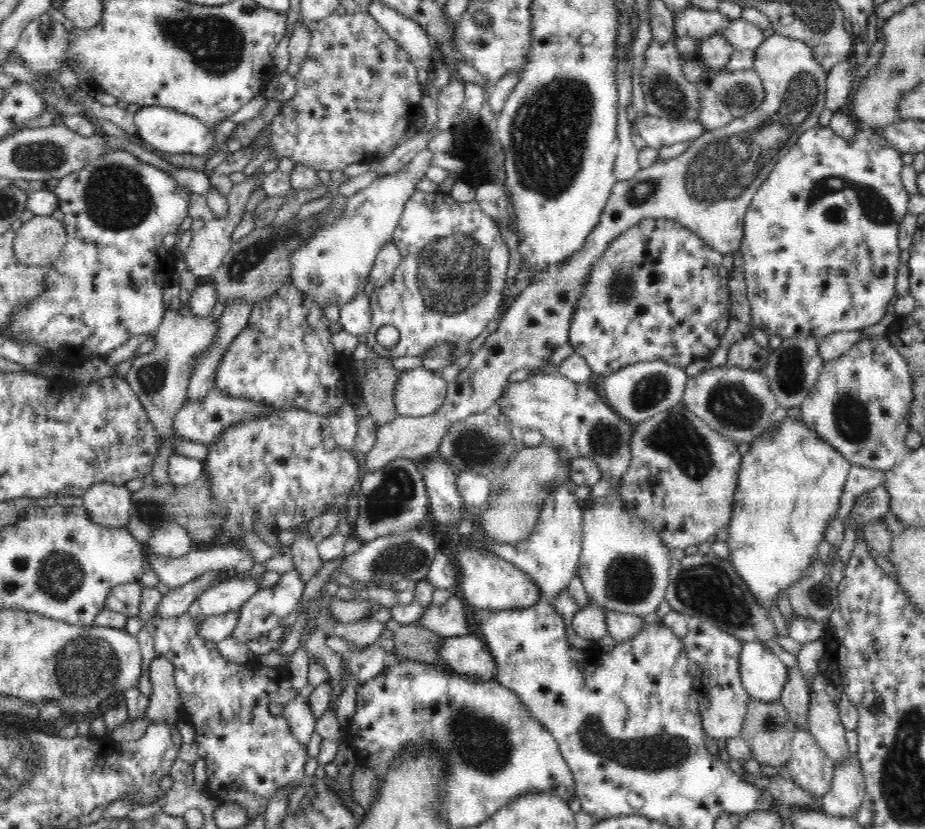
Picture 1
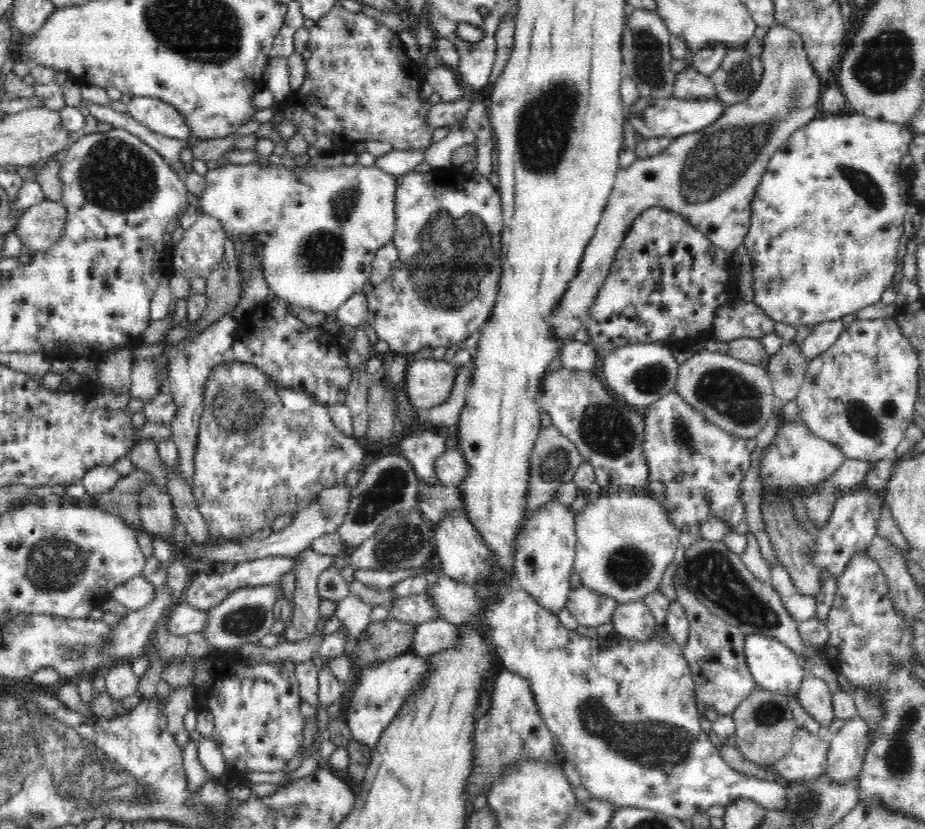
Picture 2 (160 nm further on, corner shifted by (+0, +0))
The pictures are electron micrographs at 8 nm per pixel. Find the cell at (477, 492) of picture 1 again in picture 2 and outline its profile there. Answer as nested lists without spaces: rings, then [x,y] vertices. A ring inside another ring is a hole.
[[[447,448],[435,460],[434,472],[441,485],[459,488],[461,482],[467,477],[468,465],[458,448]]]

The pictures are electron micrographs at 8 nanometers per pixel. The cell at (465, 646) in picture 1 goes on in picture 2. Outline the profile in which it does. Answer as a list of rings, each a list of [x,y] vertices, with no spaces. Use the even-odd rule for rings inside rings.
[[[428,620],[415,625],[415,633],[410,650],[418,656],[451,649],[457,643],[459,629],[456,625],[446,620]]]

